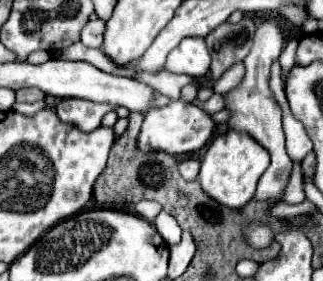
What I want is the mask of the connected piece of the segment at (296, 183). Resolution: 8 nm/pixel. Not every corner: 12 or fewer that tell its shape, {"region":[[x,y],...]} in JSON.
{"region":[[293,162],[292,175],[284,189],[286,203],[302,203],[302,171]]}

